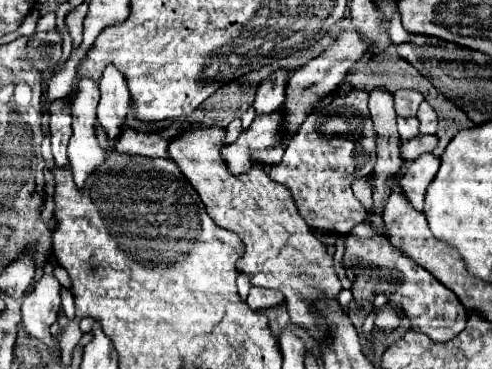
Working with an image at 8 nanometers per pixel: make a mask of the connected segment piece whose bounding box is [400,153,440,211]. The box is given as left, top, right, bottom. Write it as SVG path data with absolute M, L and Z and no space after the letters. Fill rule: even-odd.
M424 153L418 159L410 161L400 177L400 187L406 193L406 197L410 199L410 203L422 211L424 209L424 195L428 185L432 183L434 175L438 173L438 157L432 153Z

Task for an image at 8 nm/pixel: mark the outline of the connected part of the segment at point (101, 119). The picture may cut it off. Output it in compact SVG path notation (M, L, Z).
M108 65L100 79L98 123L106 129L110 139L118 137L120 127L128 117L128 103L130 91L126 87L126 77L114 65Z

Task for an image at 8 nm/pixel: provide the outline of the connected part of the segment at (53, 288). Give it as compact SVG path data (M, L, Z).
M44 275L22 303L22 327L36 339L50 335L50 325L60 315L60 283L54 275Z

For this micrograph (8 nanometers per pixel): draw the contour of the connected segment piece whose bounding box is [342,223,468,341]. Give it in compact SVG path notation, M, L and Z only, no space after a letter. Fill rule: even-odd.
M358 223L348 235L344 235L342 265L346 271L356 273L352 295L358 309L370 307L376 295L386 295L388 305L404 309L402 313L408 317L410 329L428 335L432 341L448 341L466 327L468 317L460 299L432 273L394 249L384 235L374 235L368 223Z

